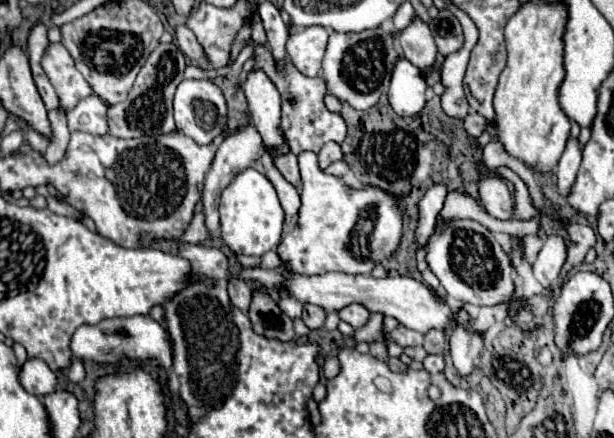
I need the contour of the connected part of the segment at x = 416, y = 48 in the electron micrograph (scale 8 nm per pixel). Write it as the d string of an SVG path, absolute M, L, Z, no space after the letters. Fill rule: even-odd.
M415 18L413 24L409 24L409 28L401 30L399 44L403 50L401 54L411 64L421 68L423 72L431 72L435 64L435 56L437 56L437 46L429 26L421 18Z

